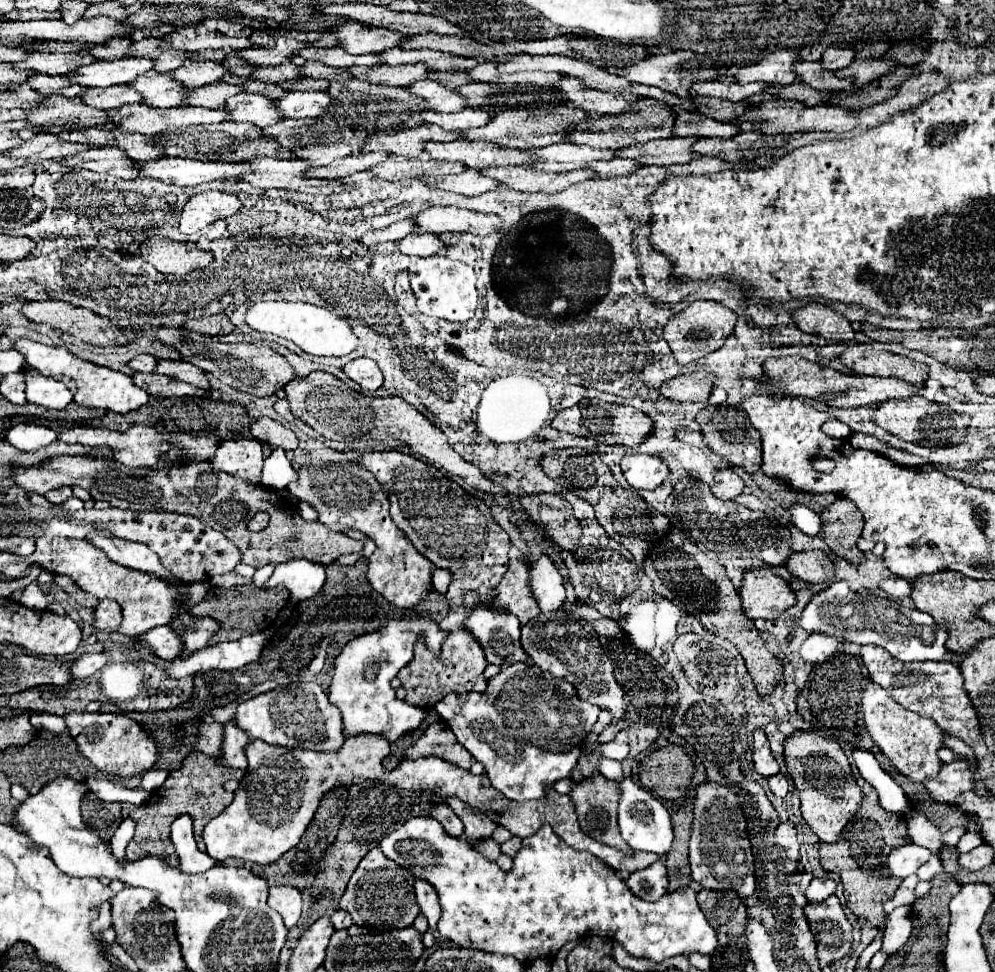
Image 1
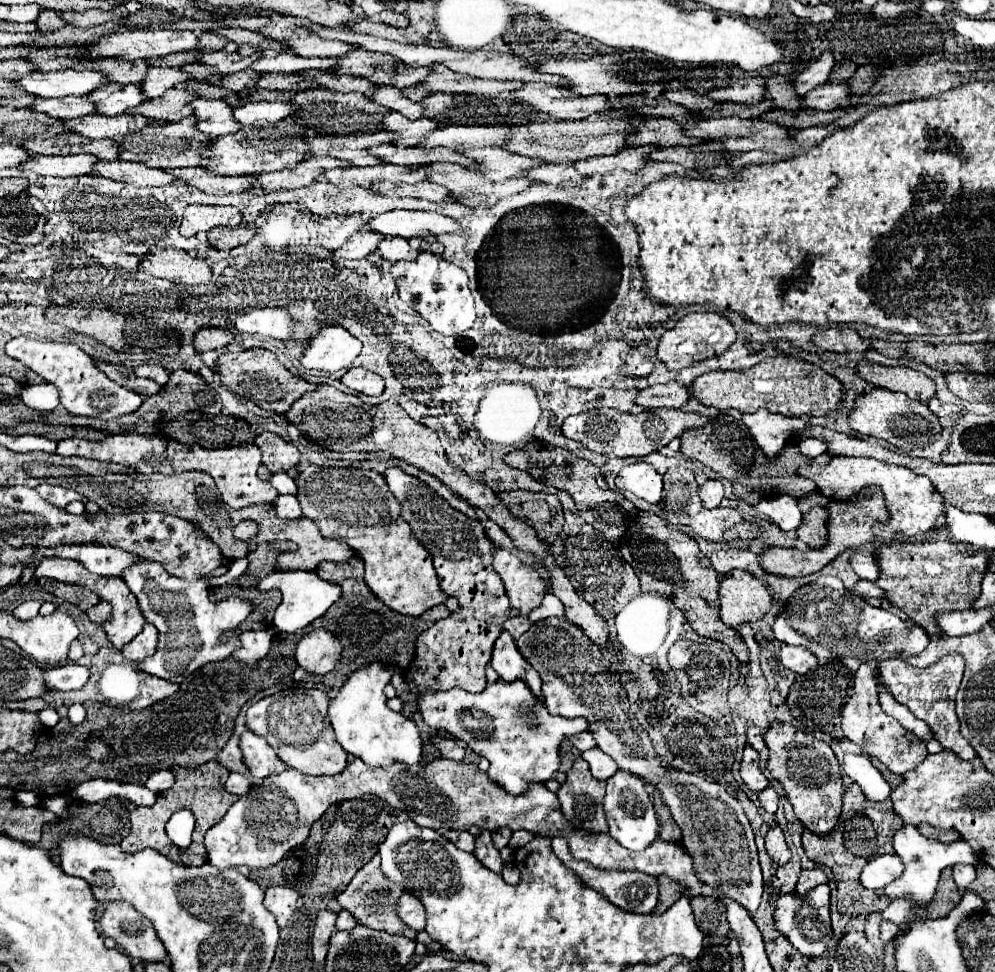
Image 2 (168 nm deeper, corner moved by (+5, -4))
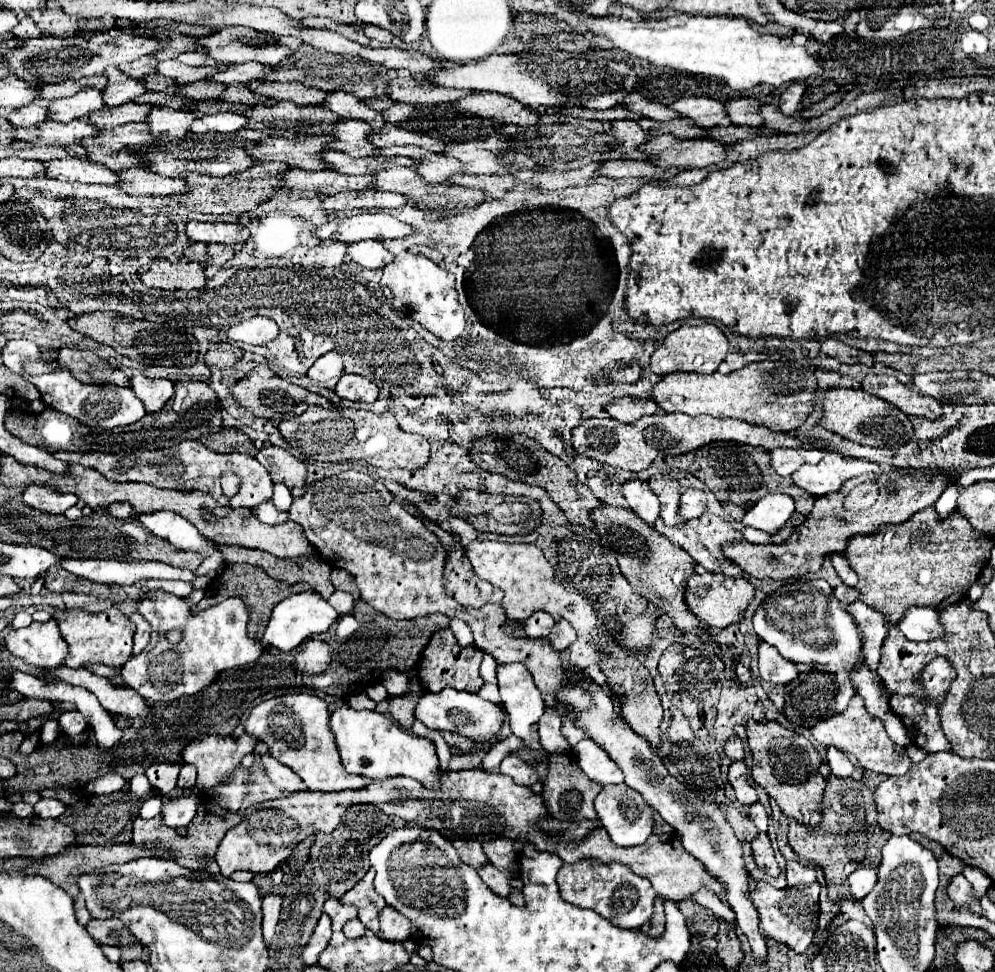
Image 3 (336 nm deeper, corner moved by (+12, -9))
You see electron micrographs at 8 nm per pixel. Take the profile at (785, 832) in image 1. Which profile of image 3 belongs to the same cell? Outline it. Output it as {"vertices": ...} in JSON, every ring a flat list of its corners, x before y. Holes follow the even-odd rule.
{"vertices":[[758,833,754,837,754,841,752,841,752,857,754,857,756,865,760,869,764,869,771,877,777,878,780,875,781,870,778,863,776,863,774,849,766,833]]}

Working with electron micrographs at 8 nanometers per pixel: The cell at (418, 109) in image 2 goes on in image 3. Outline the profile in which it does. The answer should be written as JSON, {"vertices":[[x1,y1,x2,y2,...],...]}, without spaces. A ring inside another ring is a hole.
{"vertices":[[344,91,330,93,320,105,330,109,332,113,336,113,340,119,362,119,362,121,370,123,376,129,386,125,386,121,380,115,380,111,370,109,364,101,360,101,358,97,354,97,350,93,344,93]]}

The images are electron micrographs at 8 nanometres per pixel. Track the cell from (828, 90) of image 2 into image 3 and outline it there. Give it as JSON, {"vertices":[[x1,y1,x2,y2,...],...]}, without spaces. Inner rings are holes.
{"vertices":[[762,105,760,113,764,115,764,127,774,133,800,133,806,119,794,115,794,117,782,117,774,105]]}

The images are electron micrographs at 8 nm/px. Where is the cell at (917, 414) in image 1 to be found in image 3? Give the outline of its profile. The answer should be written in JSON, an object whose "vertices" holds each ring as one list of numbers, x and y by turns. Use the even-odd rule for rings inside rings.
{"vertices":[[836,387,828,389,822,401,822,421,820,425,844,439,856,441,860,445,870,445,870,447,902,447,906,441,912,439,914,427,900,409,896,409,890,403,884,403,882,399,864,393,862,389,846,389,846,387]]}

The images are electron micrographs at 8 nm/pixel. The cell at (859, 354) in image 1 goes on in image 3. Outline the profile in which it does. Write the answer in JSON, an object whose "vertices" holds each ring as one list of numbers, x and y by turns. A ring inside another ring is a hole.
{"vertices":[[872,375,862,381,862,389,870,395,888,401,910,417,924,417,932,421,942,417,942,405,936,399,920,395,918,391,896,379,876,379,876,375]]}

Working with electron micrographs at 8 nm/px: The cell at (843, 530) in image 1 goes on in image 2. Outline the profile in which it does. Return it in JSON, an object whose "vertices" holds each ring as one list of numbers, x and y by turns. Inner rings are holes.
{"vertices":[[815,506,803,516,803,526,799,526,797,536,801,542,805,542,809,548,821,548,829,542,827,532,827,520,829,520,829,508]]}

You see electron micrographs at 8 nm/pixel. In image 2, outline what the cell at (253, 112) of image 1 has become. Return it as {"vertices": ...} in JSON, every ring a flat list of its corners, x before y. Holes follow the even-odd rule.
{"vertices":[[197,98,191,106,199,118,199,130,209,136,225,136,241,130,241,122,235,122,233,118,233,106,223,100]]}

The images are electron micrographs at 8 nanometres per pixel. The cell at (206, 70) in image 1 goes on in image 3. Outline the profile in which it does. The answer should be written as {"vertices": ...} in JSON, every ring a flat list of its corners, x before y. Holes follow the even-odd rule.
{"vertices":[[108,67,104,75,108,77,108,87,102,91,102,95,108,107,118,107,122,103,128,103,146,91,140,79,130,79,124,73,120,73,116,67]]}

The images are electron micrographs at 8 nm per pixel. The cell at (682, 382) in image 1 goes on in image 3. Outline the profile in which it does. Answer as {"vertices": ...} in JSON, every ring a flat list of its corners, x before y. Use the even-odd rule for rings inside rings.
{"vertices":[[620,397,620,399,612,399,604,405,604,411,620,421,620,423,634,423,636,419,644,417,644,415,654,415,658,413,658,405,652,399,630,399,630,397]]}

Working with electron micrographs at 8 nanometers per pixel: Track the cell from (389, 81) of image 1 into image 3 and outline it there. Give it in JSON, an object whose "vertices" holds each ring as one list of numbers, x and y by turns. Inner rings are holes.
{"vertices":[[254,79,248,81,246,87,252,93,264,95,264,97,272,97,276,101,292,101,296,105,316,105,322,99,326,99,326,91,314,89,314,87,304,87,302,83,268,83,262,79]]}

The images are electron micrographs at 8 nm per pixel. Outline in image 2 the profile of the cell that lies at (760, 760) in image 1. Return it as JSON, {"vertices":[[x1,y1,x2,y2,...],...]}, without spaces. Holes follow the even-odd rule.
{"vertices":[[751,744,745,746,743,762,741,762,741,770,739,772,741,772,741,778,747,784,747,788,751,788,755,792,761,792,763,788,769,786,769,780,765,778,765,774,759,768,759,752]]}

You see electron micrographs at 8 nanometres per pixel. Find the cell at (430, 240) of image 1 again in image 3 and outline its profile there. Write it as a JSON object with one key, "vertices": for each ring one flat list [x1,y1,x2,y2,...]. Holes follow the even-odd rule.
{"vertices":[[362,241,362,243,350,243,348,245,348,257,350,261,368,267,368,269,378,269,388,265,394,255,384,249,384,245,380,241]]}

